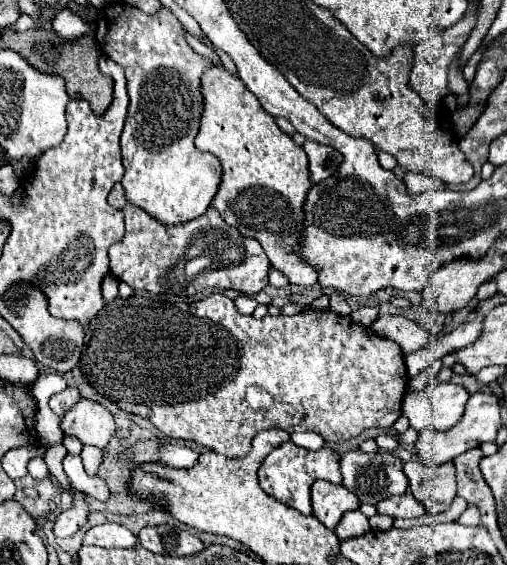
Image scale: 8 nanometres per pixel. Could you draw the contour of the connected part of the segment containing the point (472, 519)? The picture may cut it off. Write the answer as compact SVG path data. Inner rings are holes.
M468 506L458 522L460 524L468 524L468 526L476 526L476 524L480 524L480 512L474 506Z

